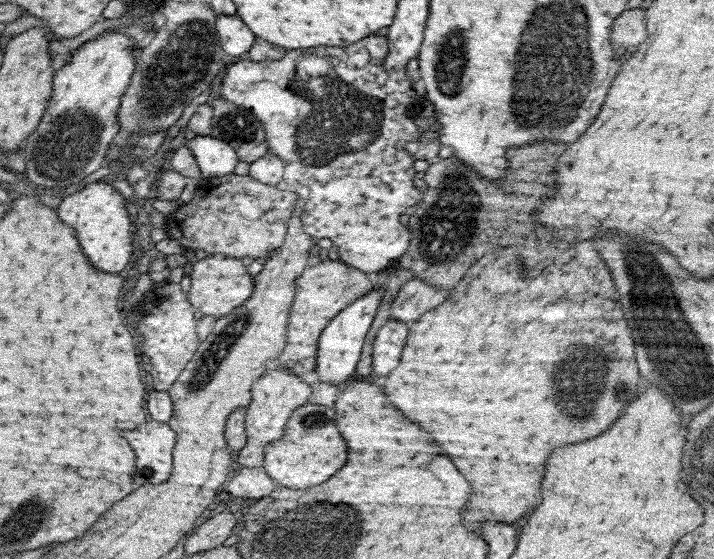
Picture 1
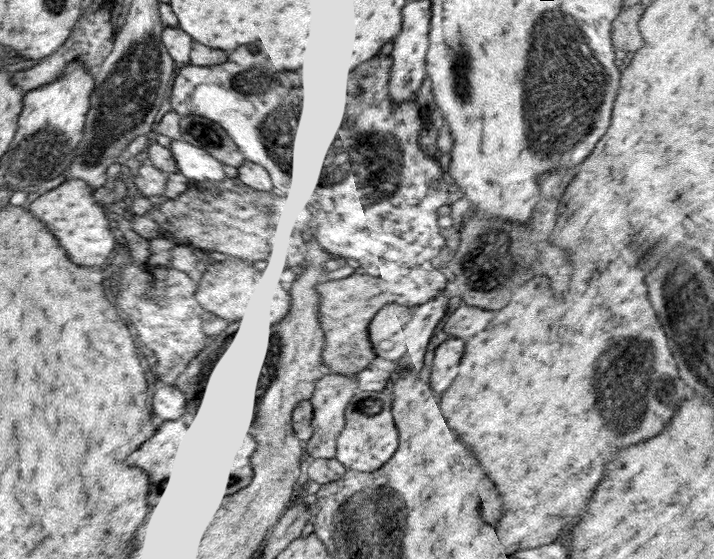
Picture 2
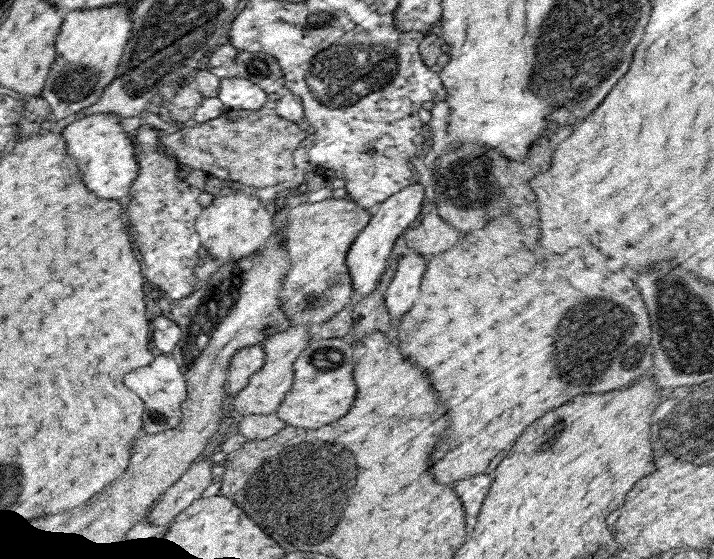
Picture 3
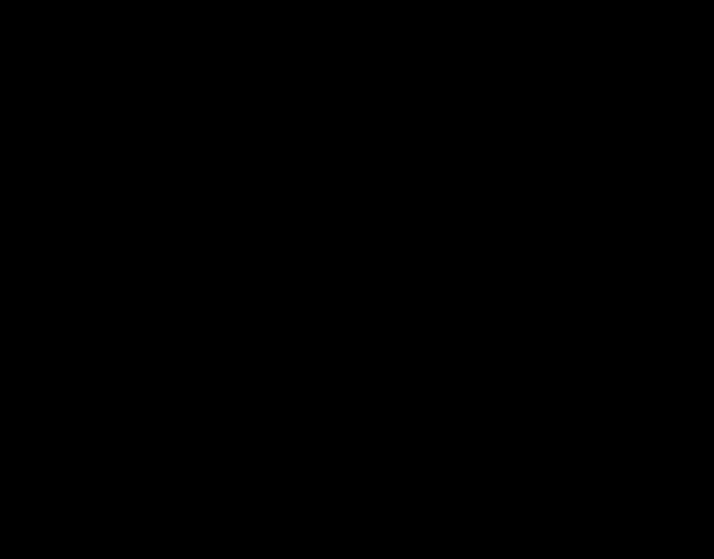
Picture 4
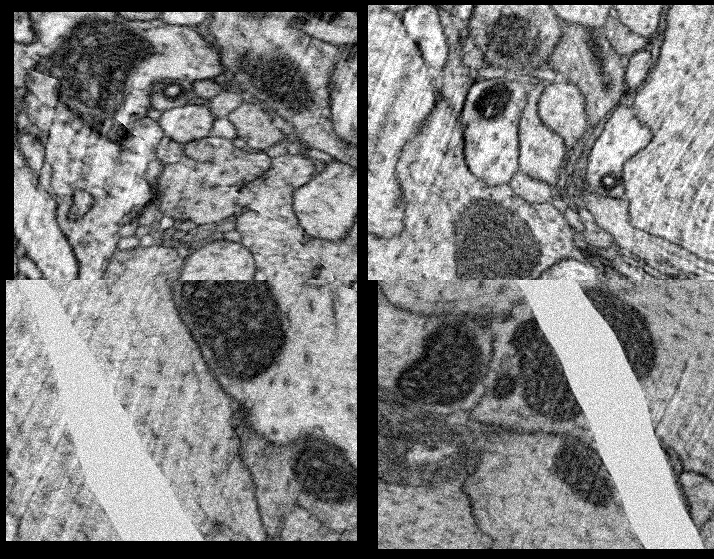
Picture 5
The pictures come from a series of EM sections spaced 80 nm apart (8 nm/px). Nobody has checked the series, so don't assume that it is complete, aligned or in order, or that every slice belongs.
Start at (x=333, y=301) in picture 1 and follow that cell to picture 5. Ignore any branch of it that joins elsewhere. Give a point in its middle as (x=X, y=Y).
(x=515, y=22)

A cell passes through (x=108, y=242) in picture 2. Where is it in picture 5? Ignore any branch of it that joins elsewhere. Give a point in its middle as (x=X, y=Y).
(x=326, y=206)

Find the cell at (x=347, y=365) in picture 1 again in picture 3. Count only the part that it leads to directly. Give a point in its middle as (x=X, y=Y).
(x=367, y=254)

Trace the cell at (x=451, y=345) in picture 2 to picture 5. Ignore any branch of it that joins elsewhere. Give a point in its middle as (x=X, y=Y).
(x=423, y=22)

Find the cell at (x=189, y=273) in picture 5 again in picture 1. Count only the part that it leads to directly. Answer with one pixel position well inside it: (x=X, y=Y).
(x=219, y=284)

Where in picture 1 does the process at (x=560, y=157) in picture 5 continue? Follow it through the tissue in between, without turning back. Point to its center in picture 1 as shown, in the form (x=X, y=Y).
(x=273, y=396)

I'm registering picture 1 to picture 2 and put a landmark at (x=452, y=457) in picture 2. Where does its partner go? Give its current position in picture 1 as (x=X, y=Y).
(x=414, y=469)

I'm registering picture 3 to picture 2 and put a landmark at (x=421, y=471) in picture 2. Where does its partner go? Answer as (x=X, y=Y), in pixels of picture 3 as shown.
(x=387, y=425)

